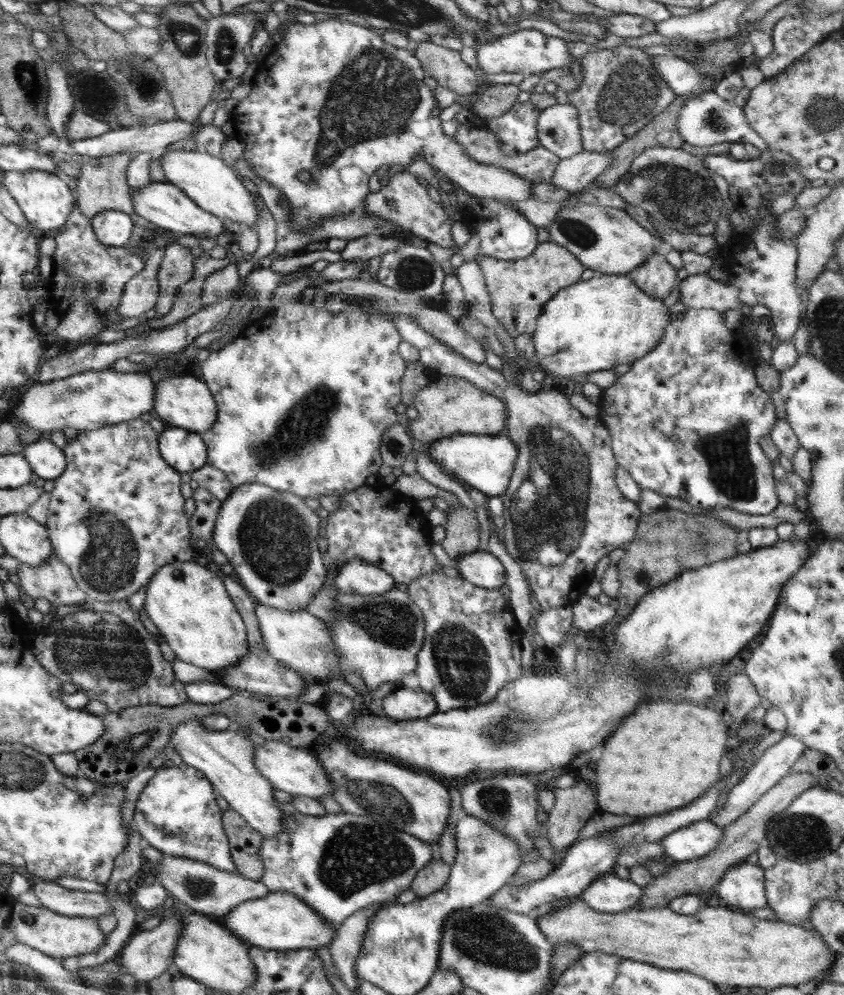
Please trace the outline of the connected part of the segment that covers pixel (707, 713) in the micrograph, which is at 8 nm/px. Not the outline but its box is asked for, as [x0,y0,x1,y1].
[595,699,726,818]

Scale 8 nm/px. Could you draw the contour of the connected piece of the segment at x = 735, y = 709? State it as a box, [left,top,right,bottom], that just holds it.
[724,674,761,725]

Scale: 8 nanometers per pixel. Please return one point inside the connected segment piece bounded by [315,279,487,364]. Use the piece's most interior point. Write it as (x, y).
(439, 324)

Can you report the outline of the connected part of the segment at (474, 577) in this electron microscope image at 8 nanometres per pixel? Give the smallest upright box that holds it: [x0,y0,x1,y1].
[457,550,506,589]

